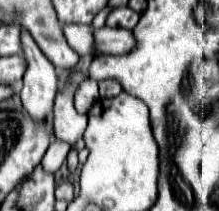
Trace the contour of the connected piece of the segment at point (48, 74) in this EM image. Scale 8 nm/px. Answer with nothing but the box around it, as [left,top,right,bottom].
[21,29,59,121]

